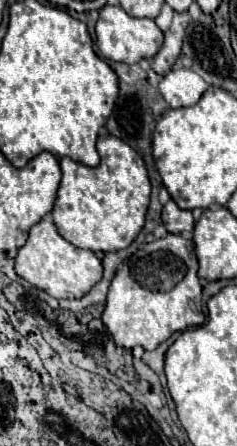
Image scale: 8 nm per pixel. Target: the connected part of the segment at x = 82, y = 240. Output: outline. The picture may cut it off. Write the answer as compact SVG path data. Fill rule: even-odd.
M101 136L97 140L101 162L95 168L71 158L61 158L61 184L53 204L53 220L59 234L73 246L91 252L115 252L127 248L145 222L151 184L143 158L121 138Z

